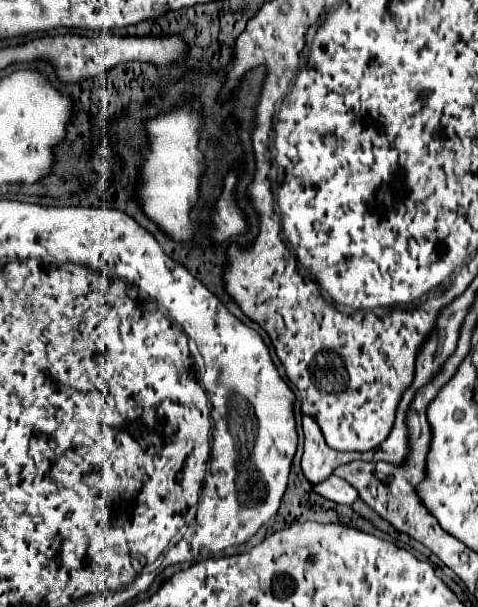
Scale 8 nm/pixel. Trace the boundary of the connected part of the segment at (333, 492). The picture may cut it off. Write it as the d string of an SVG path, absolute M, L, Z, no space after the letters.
M330 476L328 480L316 484L314 492L318 492L320 496L324 496L336 504L352 504L360 498L358 492L354 490L354 486L350 486L346 480L338 478L338 476Z

